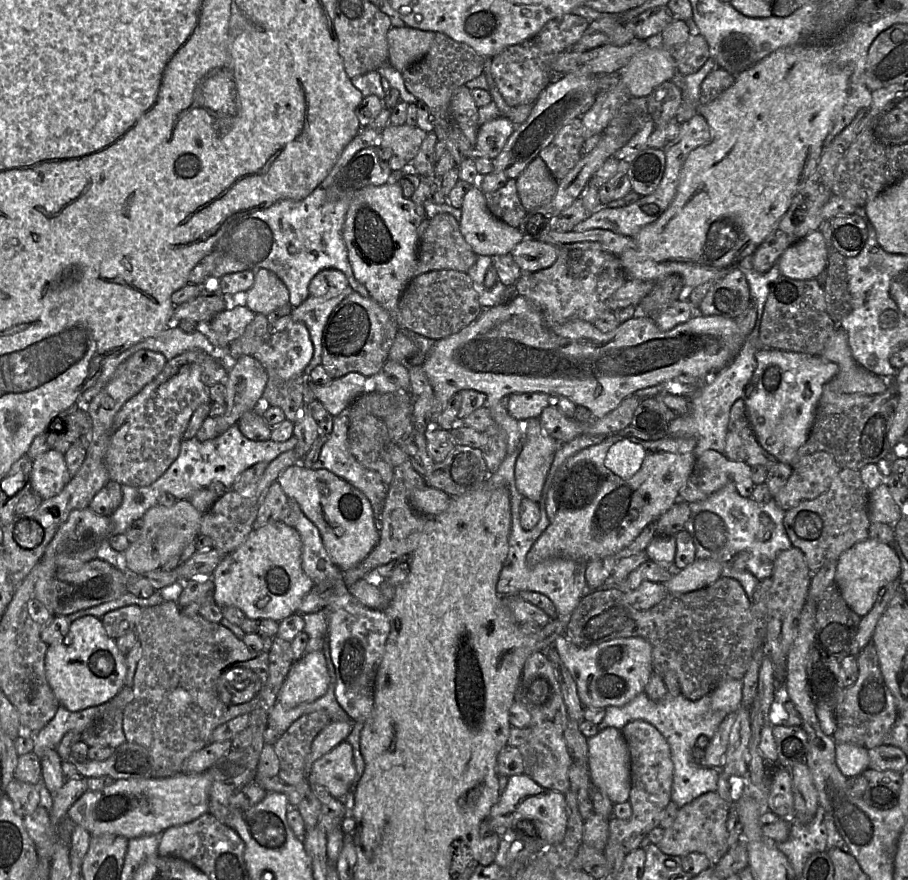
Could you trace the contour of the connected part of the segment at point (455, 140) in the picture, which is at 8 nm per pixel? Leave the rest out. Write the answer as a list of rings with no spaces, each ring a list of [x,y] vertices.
[[[435,32],[434,40],[427,54],[402,72],[406,89],[417,100],[425,103],[433,118],[433,132],[437,139],[445,143],[446,150],[452,156],[456,166],[469,156],[472,146],[452,115],[451,99],[454,91],[483,72],[484,59],[469,45],[453,40],[441,32]]]

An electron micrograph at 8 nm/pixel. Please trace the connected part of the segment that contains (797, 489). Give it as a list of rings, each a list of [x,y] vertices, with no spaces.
[[[815,452],[802,458],[796,457],[786,485],[773,498],[787,511],[803,501],[813,500],[825,493],[841,468],[828,452]]]

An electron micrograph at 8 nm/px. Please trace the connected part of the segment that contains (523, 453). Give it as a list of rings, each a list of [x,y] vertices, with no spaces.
[[[538,418],[526,421],[527,431],[521,435],[520,452],[515,463],[515,484],[518,492],[526,499],[539,503],[559,443],[542,429]]]

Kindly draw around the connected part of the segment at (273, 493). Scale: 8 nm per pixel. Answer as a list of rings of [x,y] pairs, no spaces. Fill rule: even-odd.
[[[276,481],[268,489],[264,501],[257,512],[253,528],[259,528],[269,522],[289,523],[288,496]]]

